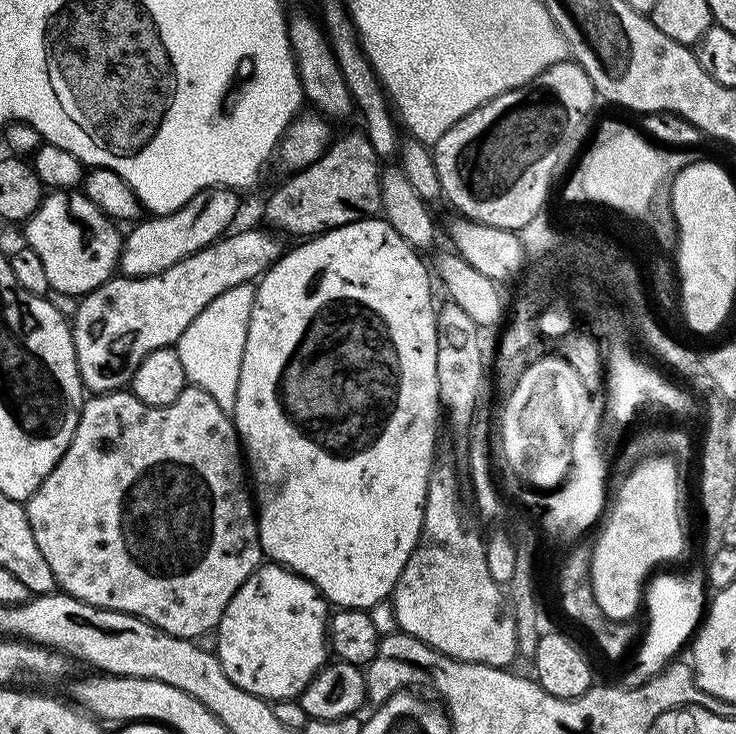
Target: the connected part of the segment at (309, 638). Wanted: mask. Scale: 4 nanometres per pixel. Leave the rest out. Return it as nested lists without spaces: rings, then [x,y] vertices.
[[[275,562],[261,563],[256,572],[250,574],[246,582],[242,582],[238,594],[230,598],[230,606],[226,606],[220,626],[214,632],[214,651],[220,659],[226,678],[242,686],[242,690],[269,702],[297,699],[300,692],[306,690],[308,683],[320,673],[321,668],[329,663],[329,615],[328,601],[309,580],[297,576],[295,572],[290,572]]]

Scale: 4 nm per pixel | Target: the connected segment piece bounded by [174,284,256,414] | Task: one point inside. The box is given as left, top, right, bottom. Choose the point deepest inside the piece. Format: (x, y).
(211, 348)

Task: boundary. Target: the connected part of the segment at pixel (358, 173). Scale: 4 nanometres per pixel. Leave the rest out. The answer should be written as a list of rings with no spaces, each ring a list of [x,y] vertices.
[[[363,131],[348,132],[344,137],[333,139],[328,149],[308,168],[302,168],[291,173],[292,176],[285,184],[280,184],[268,196],[264,204],[264,216],[273,224],[273,229],[281,233],[289,232],[296,238],[311,238],[322,232],[329,232],[331,228],[346,226],[350,222],[361,218],[372,218],[381,211],[382,186],[380,175],[382,171],[381,157],[377,156],[374,146],[370,146]]]

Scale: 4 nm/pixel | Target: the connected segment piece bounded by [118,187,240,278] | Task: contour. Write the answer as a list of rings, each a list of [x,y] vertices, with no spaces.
[[[209,188],[194,194],[194,198],[176,212],[133,223],[120,245],[119,271],[134,278],[162,274],[162,270],[170,270],[170,266],[210,246],[233,227],[231,224],[240,212],[240,200],[236,196],[239,195],[230,188]]]

